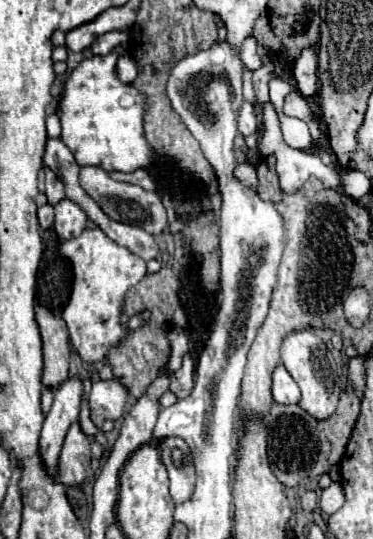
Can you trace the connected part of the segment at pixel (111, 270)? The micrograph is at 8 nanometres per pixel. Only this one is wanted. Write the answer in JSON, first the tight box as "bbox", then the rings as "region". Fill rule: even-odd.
{"bbox":[59,227,147,365],"region":[[[89,227],[79,237],[65,241],[59,247],[59,253],[73,265],[73,289],[69,303],[61,313],[61,319],[69,329],[71,347],[83,363],[91,365],[105,361],[109,349],[119,345],[133,331],[131,327],[125,329],[121,323],[121,305],[125,293],[147,275],[145,261],[111,241],[99,227]]]}

